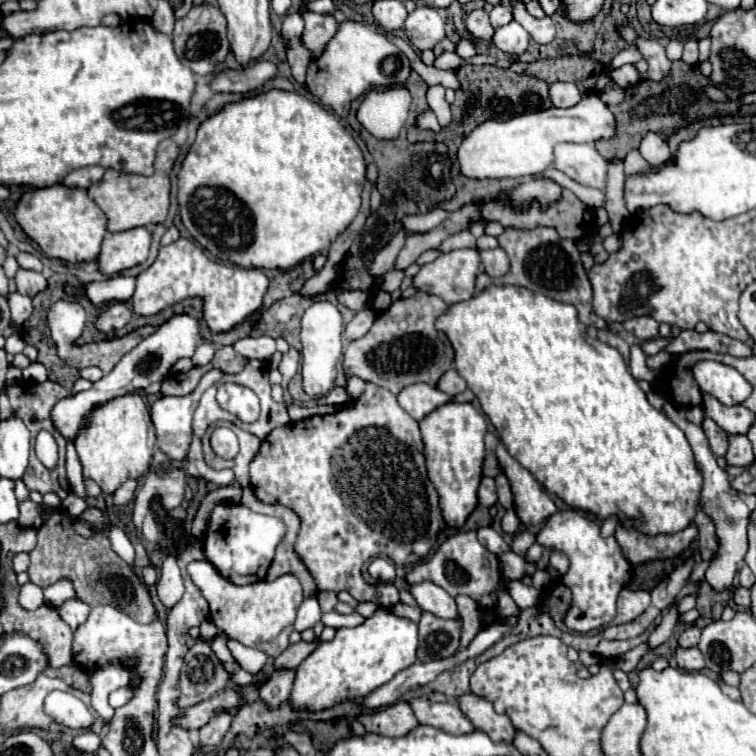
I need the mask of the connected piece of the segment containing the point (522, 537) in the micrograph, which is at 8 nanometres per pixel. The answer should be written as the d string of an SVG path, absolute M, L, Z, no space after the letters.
M521 530L521 532L517 532L517 534L513 536L513 540L515 540L515 552L525 554L527 548L535 542L535 534L531 534L531 532L527 532L527 530Z

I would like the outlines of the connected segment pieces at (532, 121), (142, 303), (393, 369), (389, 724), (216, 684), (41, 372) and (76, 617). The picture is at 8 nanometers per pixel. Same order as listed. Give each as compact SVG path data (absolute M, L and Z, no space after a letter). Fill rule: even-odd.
M597 94L583 96L573 108L549 108L511 120L487 120L479 124L457 152L459 170L467 178L521 178L543 172L553 164L553 148L561 142L597 142L615 136L617 124L611 110Z
M179 238L177 242L163 246L157 260L137 276L135 294L131 296L133 312L141 316L153 316L185 298L203 300L203 318L211 332L229 332L249 316L253 316L269 288L269 278L257 268L225 266L209 260L195 242Z
M417 292L411 298L399 298L391 304L389 312L385 312L385 316L379 316L373 324L373 328L361 338L361 340L353 340L349 342L347 350L345 350L345 360L343 360L343 368L349 376L359 376L365 382L373 382L381 388L387 388L389 392L393 392L395 396L411 386L411 384L429 384L429 386L437 386L439 378L453 366L453 346L447 340L447 336L435 328L435 320L445 314L449 308L449 304L445 304L439 296L427 294L427 292Z
M397 702L393 706L381 708L377 712L361 716L359 720L367 728L367 732L375 732L381 736L393 736L393 738L405 736L419 726L419 722L407 702Z
M197 640L194 646L189 648L183 668L181 668L181 700L179 704L183 708L195 706L203 700L209 700L213 694L225 690L227 682L231 680L231 674L225 670L223 662L217 660L217 656L211 650L211 644L205 640ZM195 656L195 682L189 676L187 662Z
M39 362L29 364L29 366L23 370L23 376L29 376L29 378L31 378L33 382L37 382L37 384L41 384L41 382L45 382L45 380L47 380L45 366L43 366L43 364L39 364Z
M79 598L69 600L69 602L65 602L65 604L61 606L61 618L63 618L73 630L87 620L89 612L91 612L91 608L89 608L85 602L81 602Z

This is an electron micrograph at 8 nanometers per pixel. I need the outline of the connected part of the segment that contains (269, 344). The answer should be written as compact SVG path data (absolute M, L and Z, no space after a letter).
M247 336L247 338L241 338L241 340L235 342L235 350L249 360L257 358L257 360L267 362L277 348L275 348L275 340L269 338L269 336L261 336L261 338Z

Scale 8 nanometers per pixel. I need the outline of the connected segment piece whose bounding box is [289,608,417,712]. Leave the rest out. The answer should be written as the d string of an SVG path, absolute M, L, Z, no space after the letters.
M379 608L365 624L355 628L339 628L331 642L321 642L295 670L289 702L295 710L321 712L341 702L365 698L375 688L389 682L397 672L417 662L417 624L401 620Z

